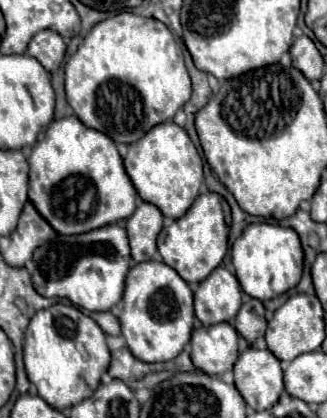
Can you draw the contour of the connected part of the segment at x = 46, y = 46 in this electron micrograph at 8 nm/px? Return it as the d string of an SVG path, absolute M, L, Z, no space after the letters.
M42 30L30 40L28 54L34 56L48 72L54 72L64 60L66 44L54 30Z

